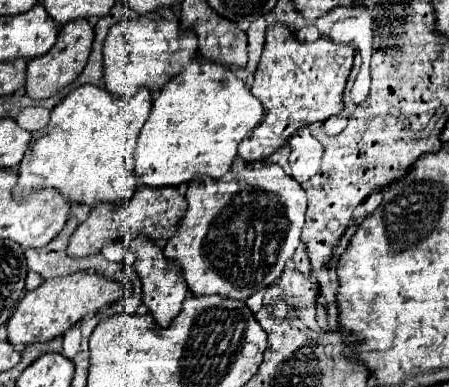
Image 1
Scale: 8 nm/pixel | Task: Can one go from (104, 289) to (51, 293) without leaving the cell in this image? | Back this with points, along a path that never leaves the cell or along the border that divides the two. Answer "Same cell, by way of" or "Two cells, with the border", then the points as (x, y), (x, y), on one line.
Same cell, by way of (99, 283), (68, 287), (58, 287)

